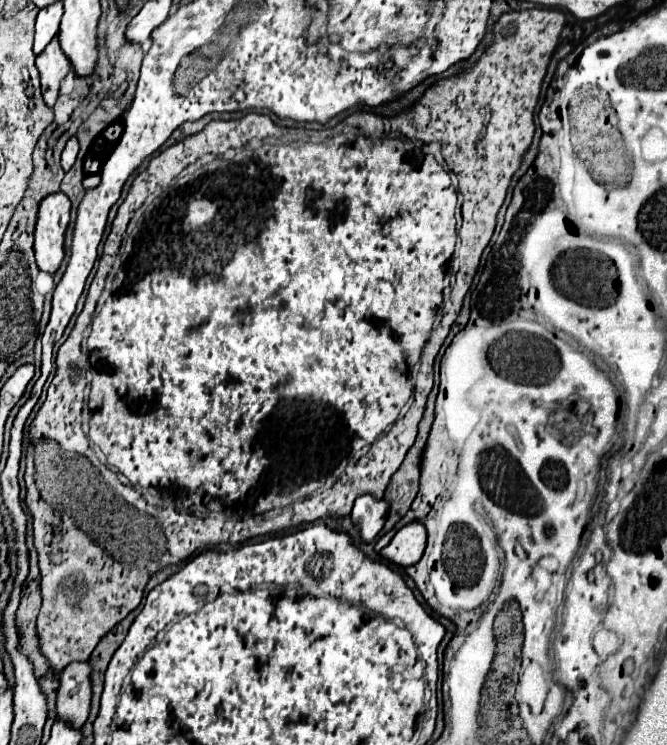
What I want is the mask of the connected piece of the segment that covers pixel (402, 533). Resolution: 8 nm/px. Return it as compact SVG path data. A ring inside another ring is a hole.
M413 522L413 524L407 524L405 528L401 528L395 538L389 542L389 546L385 546L381 550L381 554L397 564L397 566L413 566L421 560L423 556L423 550L425 550L425 526L419 524L419 522Z

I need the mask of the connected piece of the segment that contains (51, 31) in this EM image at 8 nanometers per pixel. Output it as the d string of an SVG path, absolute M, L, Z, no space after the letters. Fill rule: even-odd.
M61 2L59 4L51 4L51 6L39 10L37 22L35 22L35 46L33 46L35 54L43 52L43 48L57 34L61 16L63 16L63 4Z

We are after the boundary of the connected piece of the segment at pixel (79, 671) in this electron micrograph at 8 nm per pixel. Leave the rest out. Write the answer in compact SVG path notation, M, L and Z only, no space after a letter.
M73 662L67 668L63 668L59 676L55 704L57 720L71 720L75 728L81 728L85 724L91 704L89 674L91 674L89 662Z

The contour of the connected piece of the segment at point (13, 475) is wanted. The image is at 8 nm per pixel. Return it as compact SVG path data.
M31 396L17 412L13 428L11 428L11 442L9 442L9 458L5 464L5 470L1 474L1 490L3 490L3 504L7 506L9 514L13 516L13 528L17 532L17 544L25 546L25 520L27 514L21 508L19 502L19 482L17 482L17 472L19 472L19 458L21 458L21 438L23 438L23 426L27 416L31 414L35 402L39 396Z

